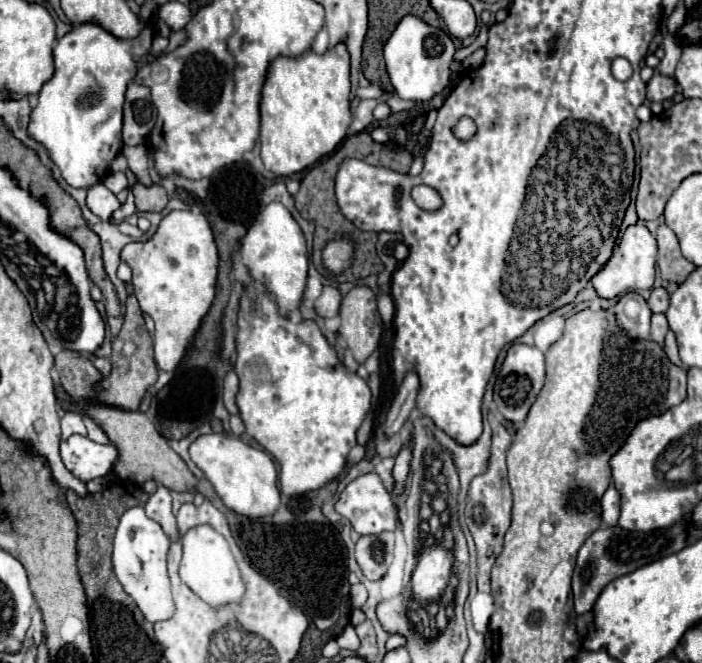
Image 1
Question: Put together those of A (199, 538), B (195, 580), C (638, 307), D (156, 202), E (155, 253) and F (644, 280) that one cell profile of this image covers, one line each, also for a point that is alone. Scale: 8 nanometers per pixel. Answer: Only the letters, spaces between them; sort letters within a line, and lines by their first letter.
A B
C
D
E
F

